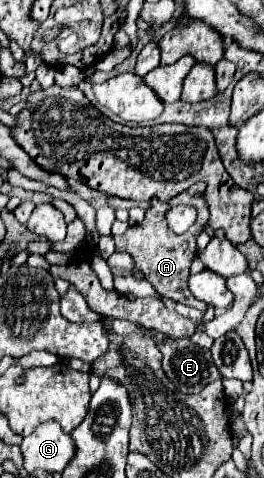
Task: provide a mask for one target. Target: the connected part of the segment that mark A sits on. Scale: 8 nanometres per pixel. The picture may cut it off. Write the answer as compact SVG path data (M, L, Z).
M198 182L190 190L178 194L174 200L166 202L168 206L176 206L176 204L196 206L198 218L184 234L178 236L164 224L164 202L154 200L154 202L150 202L150 210L146 212L144 222L130 226L122 236L114 236L116 250L128 252L132 256L134 266L144 274L144 280L148 280L162 298L170 298L174 302L200 308L204 312L207 310L207 304L192 296L188 286L186 286L186 278L190 276L190 264L192 264L192 258L196 256L196 238L208 222L208 206L206 206L206 200L204 200L205 189L206 184Z

